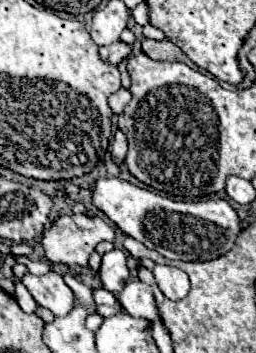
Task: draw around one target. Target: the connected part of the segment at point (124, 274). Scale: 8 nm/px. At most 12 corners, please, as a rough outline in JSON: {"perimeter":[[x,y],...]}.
{"perimeter":[[114,248],[102,256],[102,286],[118,294],[128,282],[126,254]]}

